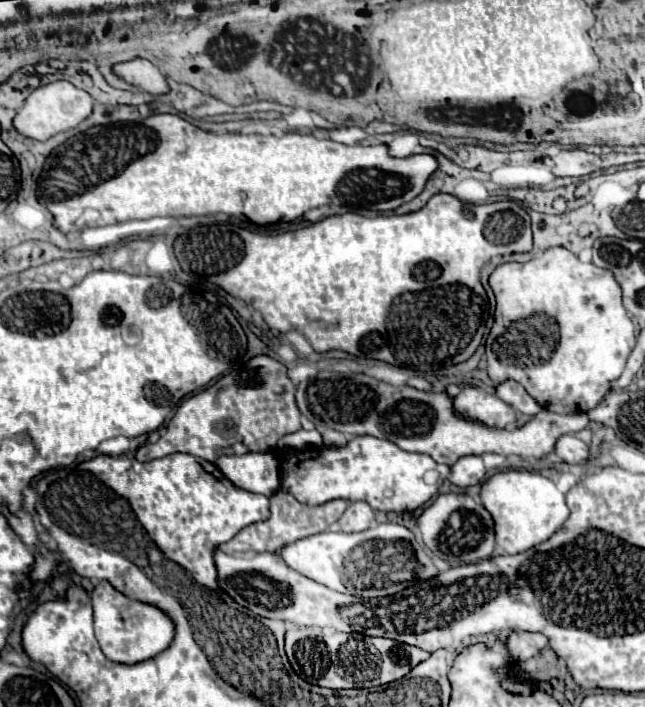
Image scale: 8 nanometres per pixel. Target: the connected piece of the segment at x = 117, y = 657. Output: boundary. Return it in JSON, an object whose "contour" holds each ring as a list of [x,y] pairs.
{"contour":[[[105,580],[93,588],[91,604],[93,604],[95,636],[99,640],[103,654],[111,662],[137,664],[137,662],[143,662],[143,660],[157,656],[173,642],[175,626],[173,626],[171,618],[167,618],[155,606],[149,606],[149,604],[125,598],[123,594],[117,594],[117,590]]]}

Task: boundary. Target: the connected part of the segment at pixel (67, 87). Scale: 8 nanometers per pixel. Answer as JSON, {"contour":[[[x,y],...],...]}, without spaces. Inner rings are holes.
{"contour":[[[57,80],[45,86],[39,86],[37,90],[31,92],[31,96],[27,98],[27,102],[23,104],[23,108],[17,112],[15,116],[15,128],[35,140],[49,140],[51,136],[71,130],[75,126],[79,126],[91,112],[93,112],[93,104],[95,100],[85,92],[75,88],[71,82],[67,80]]]}

